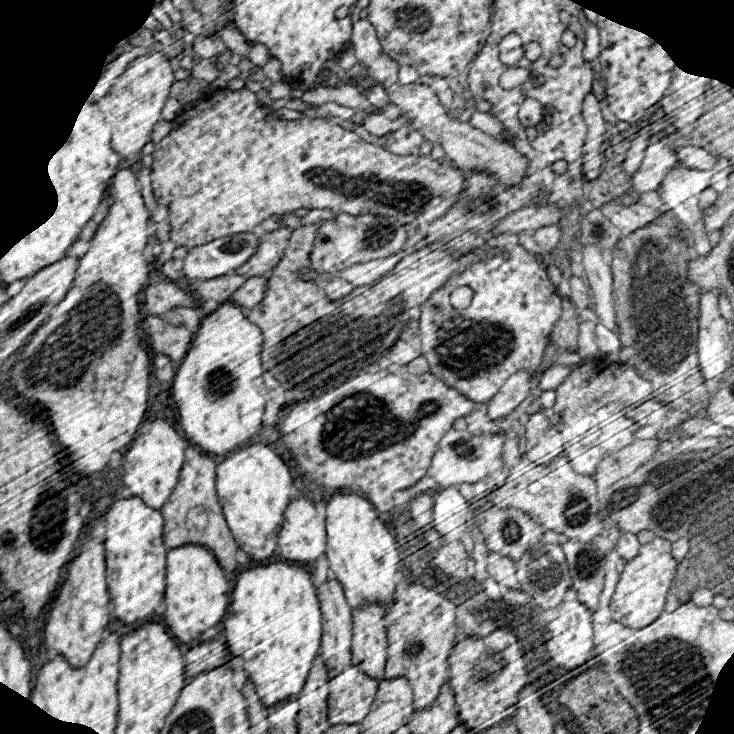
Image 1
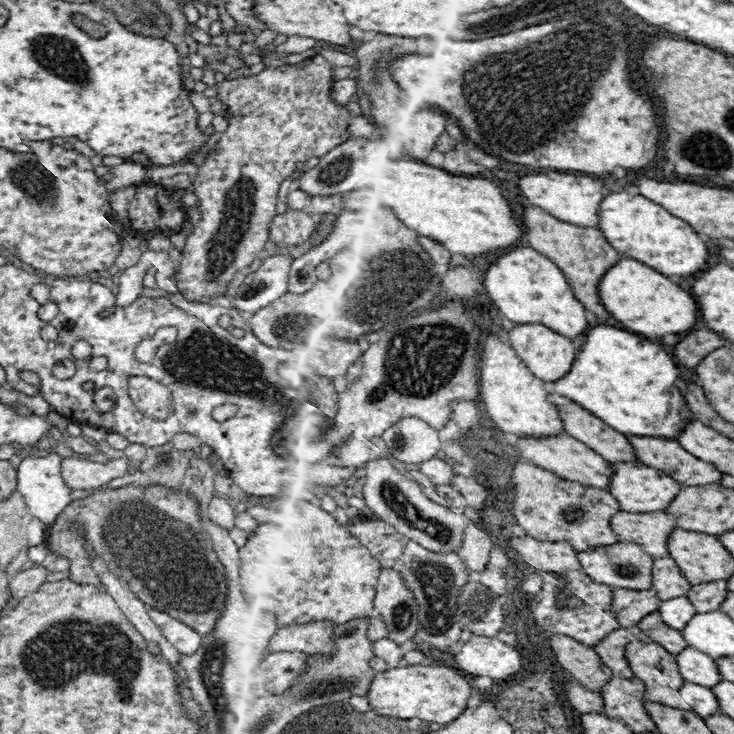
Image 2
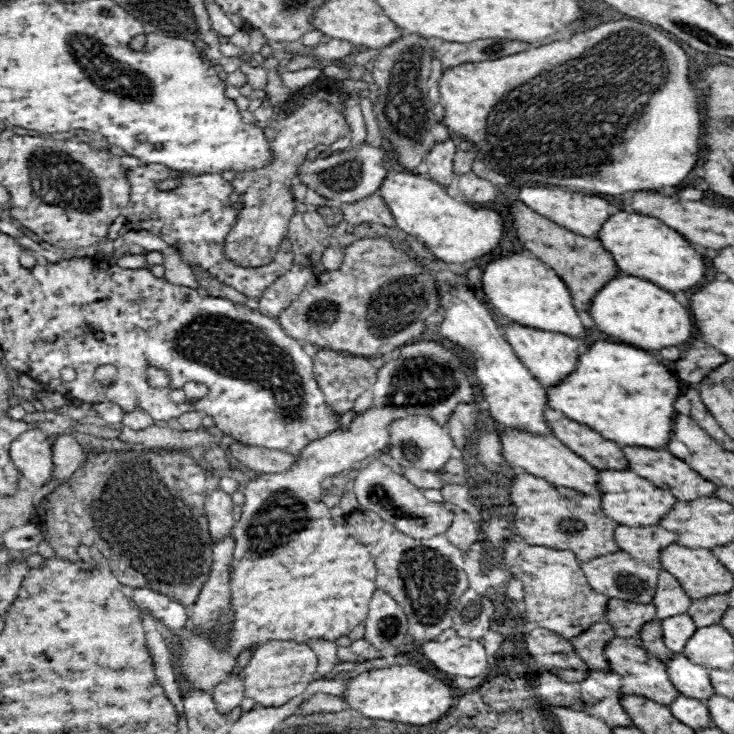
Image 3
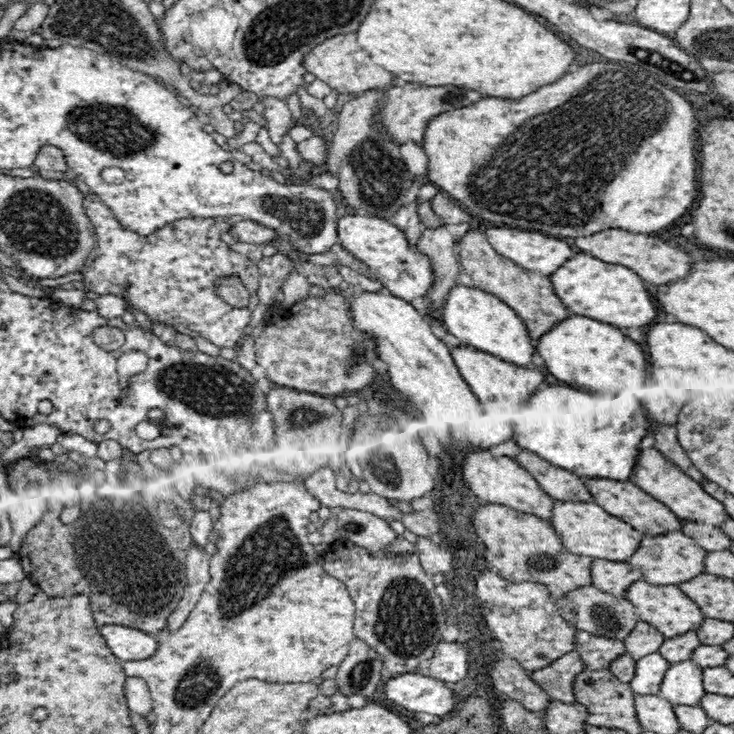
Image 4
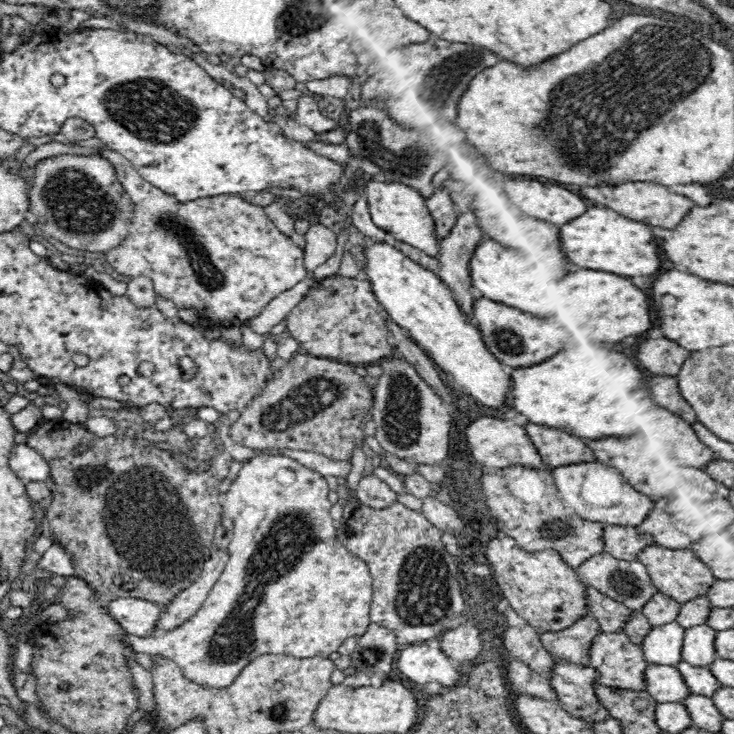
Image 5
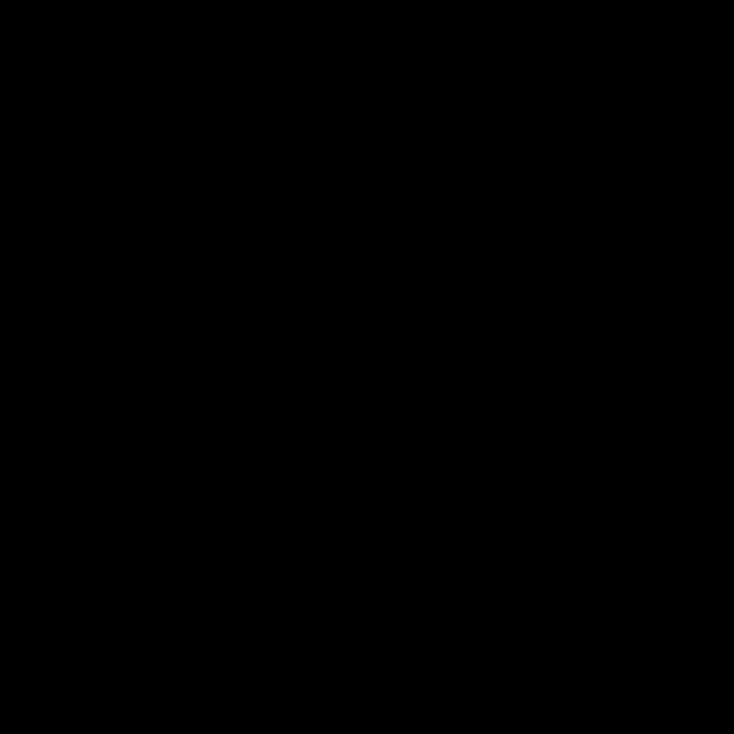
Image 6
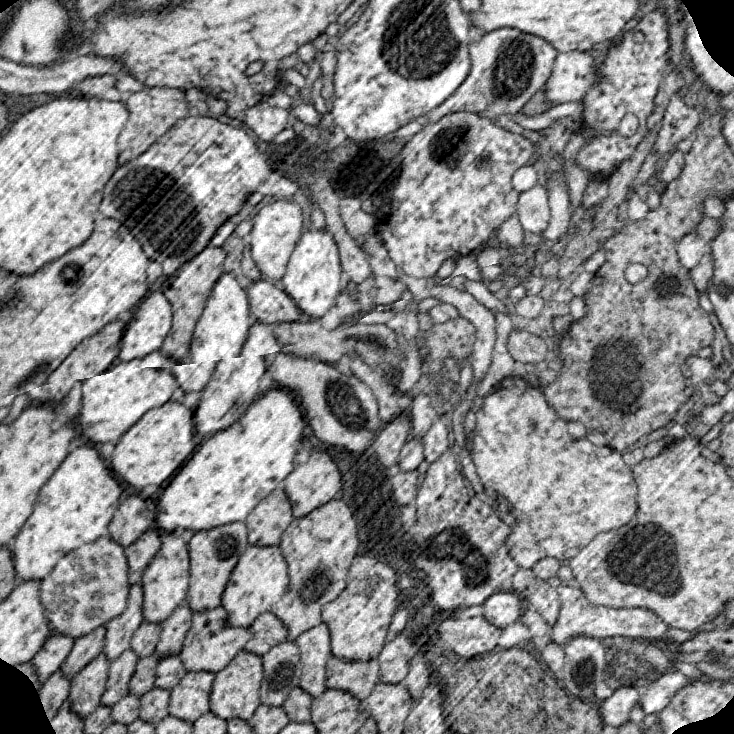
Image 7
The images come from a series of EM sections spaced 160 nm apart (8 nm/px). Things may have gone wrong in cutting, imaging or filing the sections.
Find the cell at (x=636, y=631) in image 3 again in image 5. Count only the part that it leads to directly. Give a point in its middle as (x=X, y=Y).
(x=612, y=615)

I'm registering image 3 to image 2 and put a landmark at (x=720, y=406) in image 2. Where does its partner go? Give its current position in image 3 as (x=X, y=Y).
(x=733, y=424)

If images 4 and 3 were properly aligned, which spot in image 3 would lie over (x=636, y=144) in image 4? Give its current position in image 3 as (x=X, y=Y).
(x=665, y=102)

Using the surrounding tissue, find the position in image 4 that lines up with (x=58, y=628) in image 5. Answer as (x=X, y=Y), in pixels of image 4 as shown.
(x=34, y=653)

